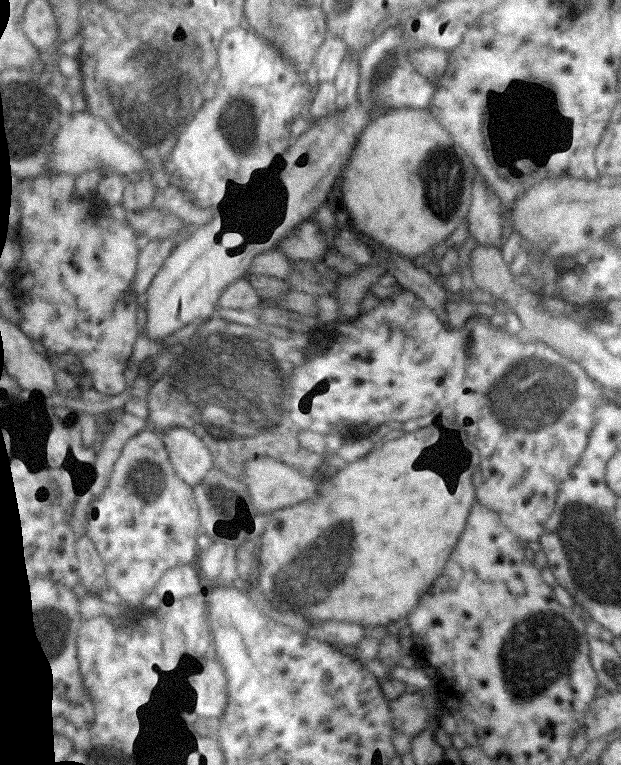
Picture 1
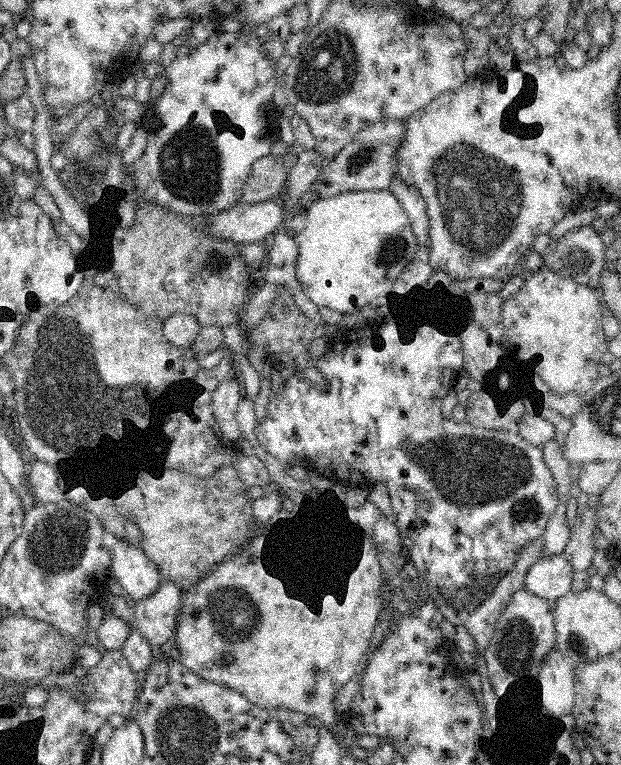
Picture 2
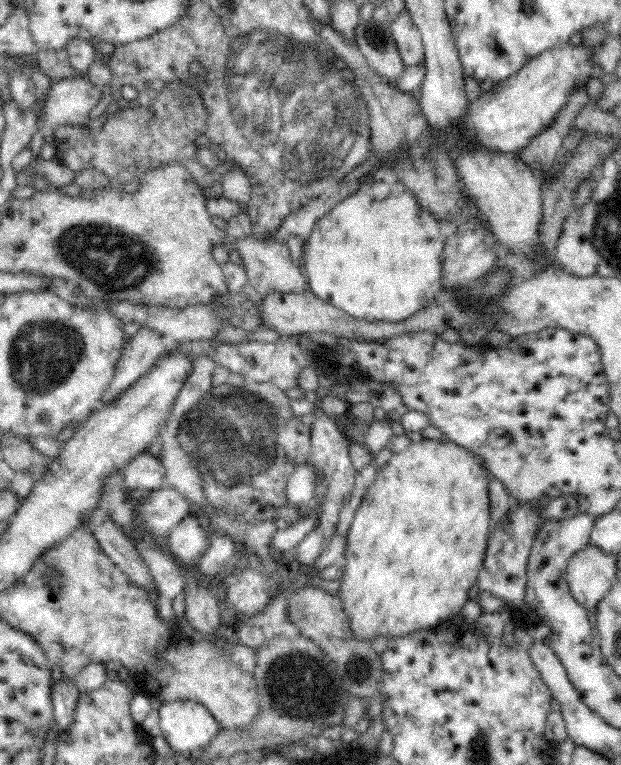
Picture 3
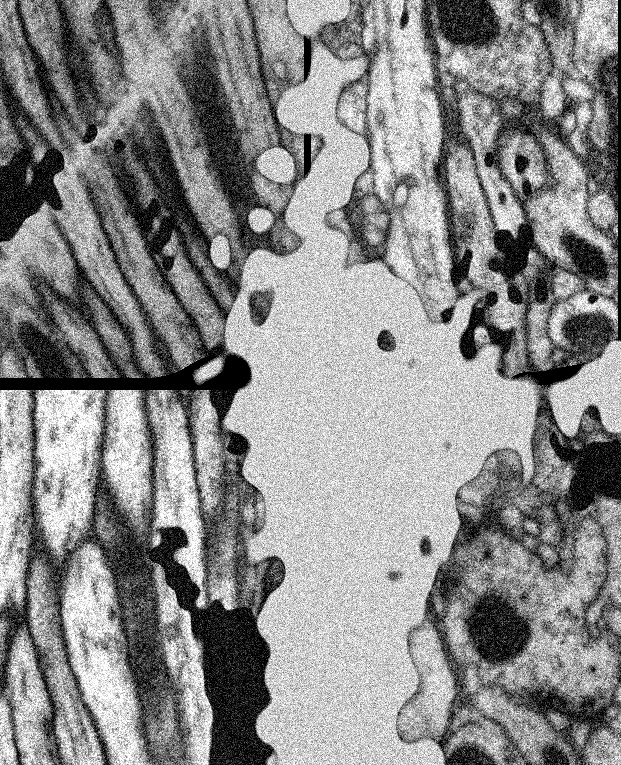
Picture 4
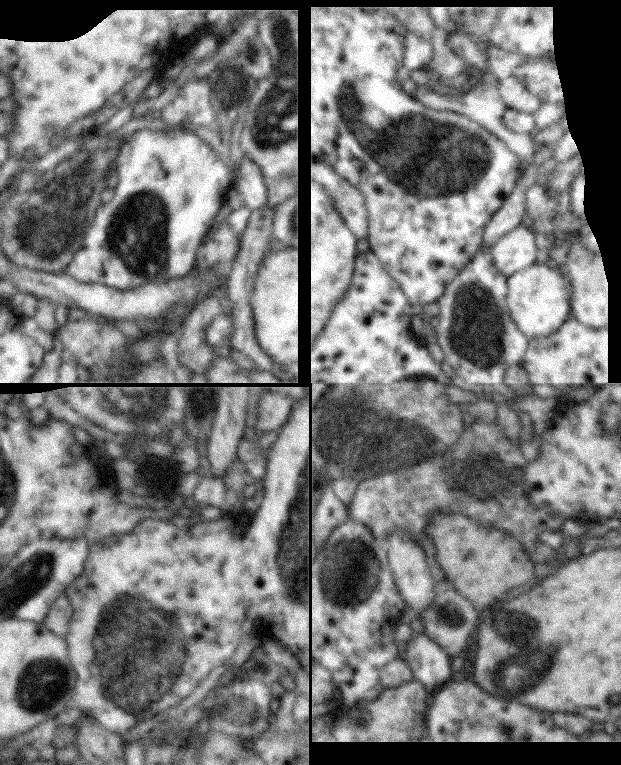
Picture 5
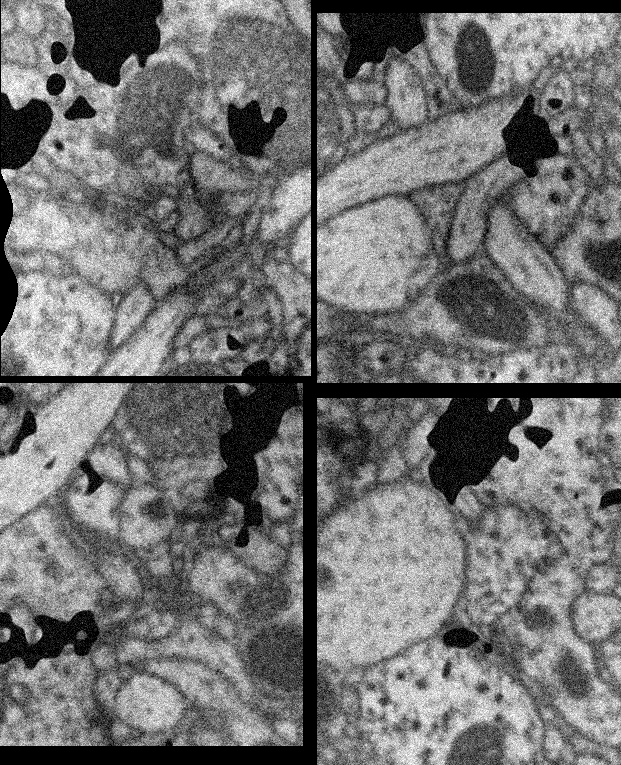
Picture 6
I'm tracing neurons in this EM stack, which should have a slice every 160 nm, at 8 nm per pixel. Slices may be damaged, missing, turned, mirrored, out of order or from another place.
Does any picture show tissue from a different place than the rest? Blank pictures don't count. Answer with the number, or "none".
4

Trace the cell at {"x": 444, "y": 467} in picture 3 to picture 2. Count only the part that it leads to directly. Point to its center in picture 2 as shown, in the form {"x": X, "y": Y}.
{"x": 284, "y": 621}

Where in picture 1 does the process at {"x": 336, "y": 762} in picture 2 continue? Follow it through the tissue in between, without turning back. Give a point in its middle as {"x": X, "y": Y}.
{"x": 408, "y": 711}

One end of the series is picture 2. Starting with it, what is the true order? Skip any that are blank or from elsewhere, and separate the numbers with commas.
2, 5, 1, 6, 3

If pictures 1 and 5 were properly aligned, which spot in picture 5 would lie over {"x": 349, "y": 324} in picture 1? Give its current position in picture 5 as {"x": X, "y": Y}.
{"x": 573, "y": 406}

